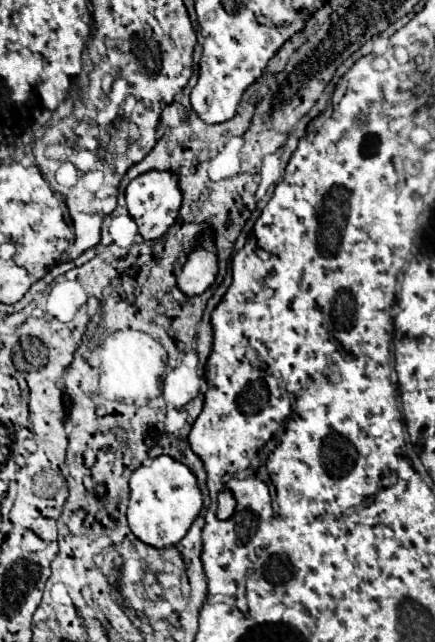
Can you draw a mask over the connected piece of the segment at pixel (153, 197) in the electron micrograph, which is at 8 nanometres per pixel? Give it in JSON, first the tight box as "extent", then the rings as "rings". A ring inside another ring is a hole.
{"extent":[125,170,182,240],"rings":[[[151,170],[140,174],[126,188],[125,200],[129,214],[138,226],[144,240],[154,240],[162,236],[176,222],[182,206],[182,190],[178,184],[178,174],[168,170]]]}

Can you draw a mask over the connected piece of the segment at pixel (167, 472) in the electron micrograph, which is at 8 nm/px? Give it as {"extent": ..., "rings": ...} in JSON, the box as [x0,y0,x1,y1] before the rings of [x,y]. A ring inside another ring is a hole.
{"extent":[126,456,202,548],"rings":[[[158,456],[134,470],[129,480],[126,518],[132,534],[148,546],[168,548],[178,544],[202,510],[202,494],[194,474],[170,456]]]}

